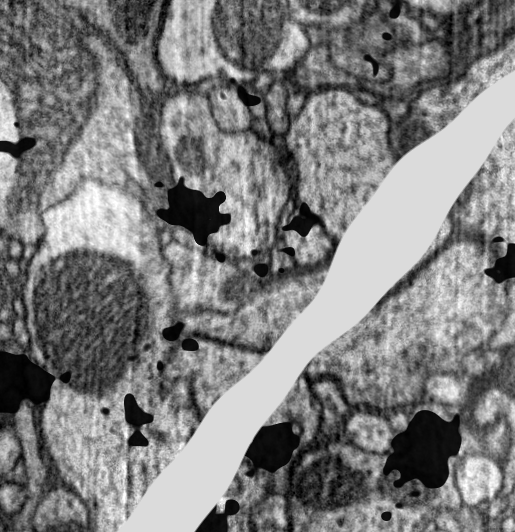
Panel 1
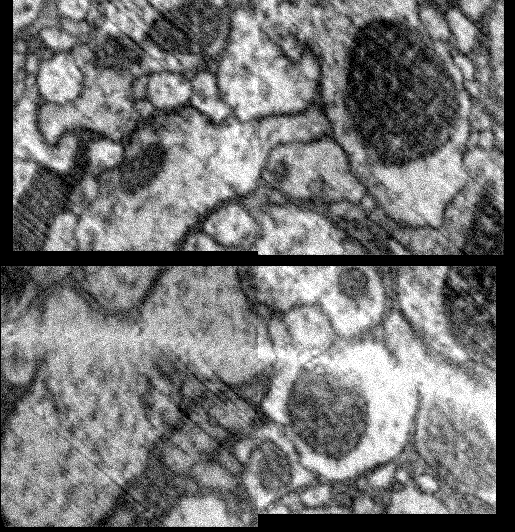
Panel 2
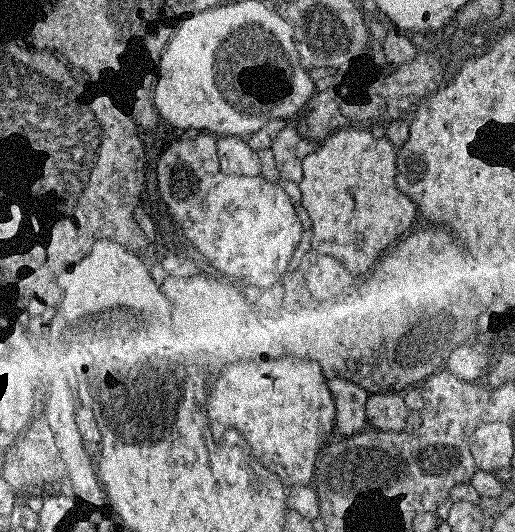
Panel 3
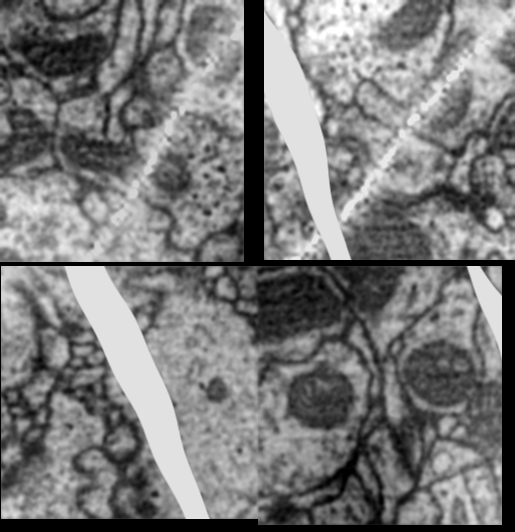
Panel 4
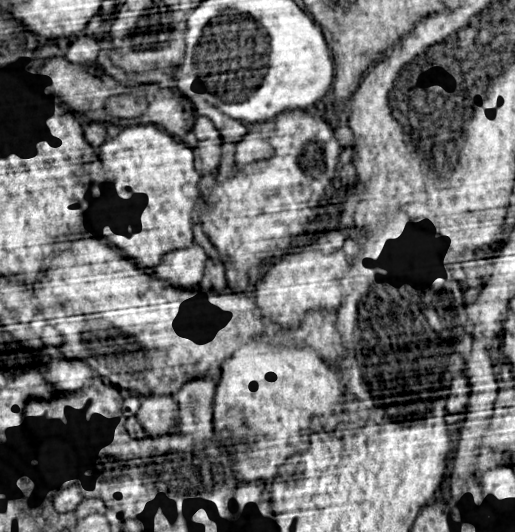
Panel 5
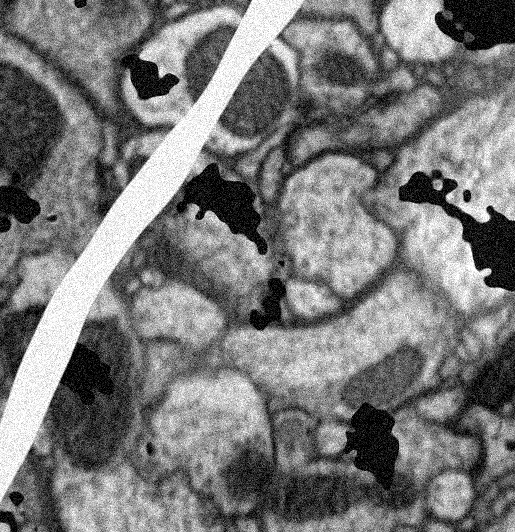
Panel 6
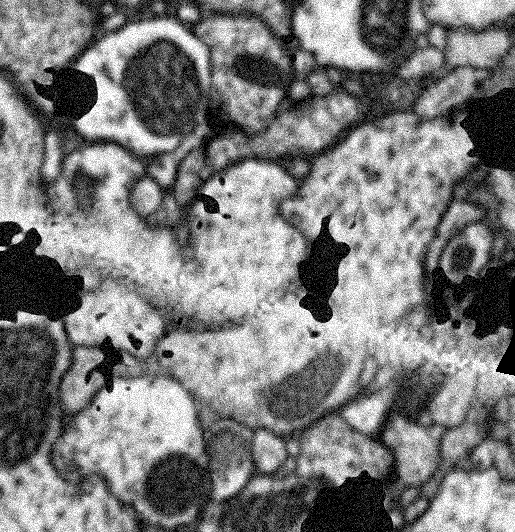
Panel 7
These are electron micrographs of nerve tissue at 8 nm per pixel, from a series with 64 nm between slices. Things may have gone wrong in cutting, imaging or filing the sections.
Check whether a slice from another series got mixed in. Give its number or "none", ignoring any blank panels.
4

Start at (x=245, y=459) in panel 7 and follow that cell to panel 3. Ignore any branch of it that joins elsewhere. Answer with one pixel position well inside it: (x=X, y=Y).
(x=350, y=399)

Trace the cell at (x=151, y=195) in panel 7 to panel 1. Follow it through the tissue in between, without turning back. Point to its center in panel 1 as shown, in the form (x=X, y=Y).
(x=231, y=109)

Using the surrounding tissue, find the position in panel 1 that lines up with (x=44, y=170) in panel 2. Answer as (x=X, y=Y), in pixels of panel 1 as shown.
(x=514, y=393)

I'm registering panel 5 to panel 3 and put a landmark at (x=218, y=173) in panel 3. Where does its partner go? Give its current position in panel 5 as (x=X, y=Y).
(x=277, y=156)

